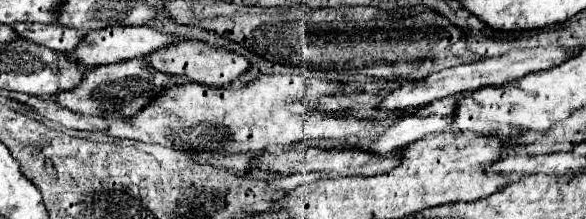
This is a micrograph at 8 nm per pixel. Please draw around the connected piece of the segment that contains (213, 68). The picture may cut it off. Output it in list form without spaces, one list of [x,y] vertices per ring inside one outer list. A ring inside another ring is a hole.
[[[179,41],[179,43],[169,45],[167,49],[151,53],[145,59],[157,71],[177,75],[177,77],[187,77],[195,83],[203,83],[203,85],[209,85],[209,87],[227,87],[241,73],[245,73],[251,67],[251,63],[243,55],[239,55],[235,51],[227,51],[223,47],[215,47],[211,43],[203,43],[203,41]]]

